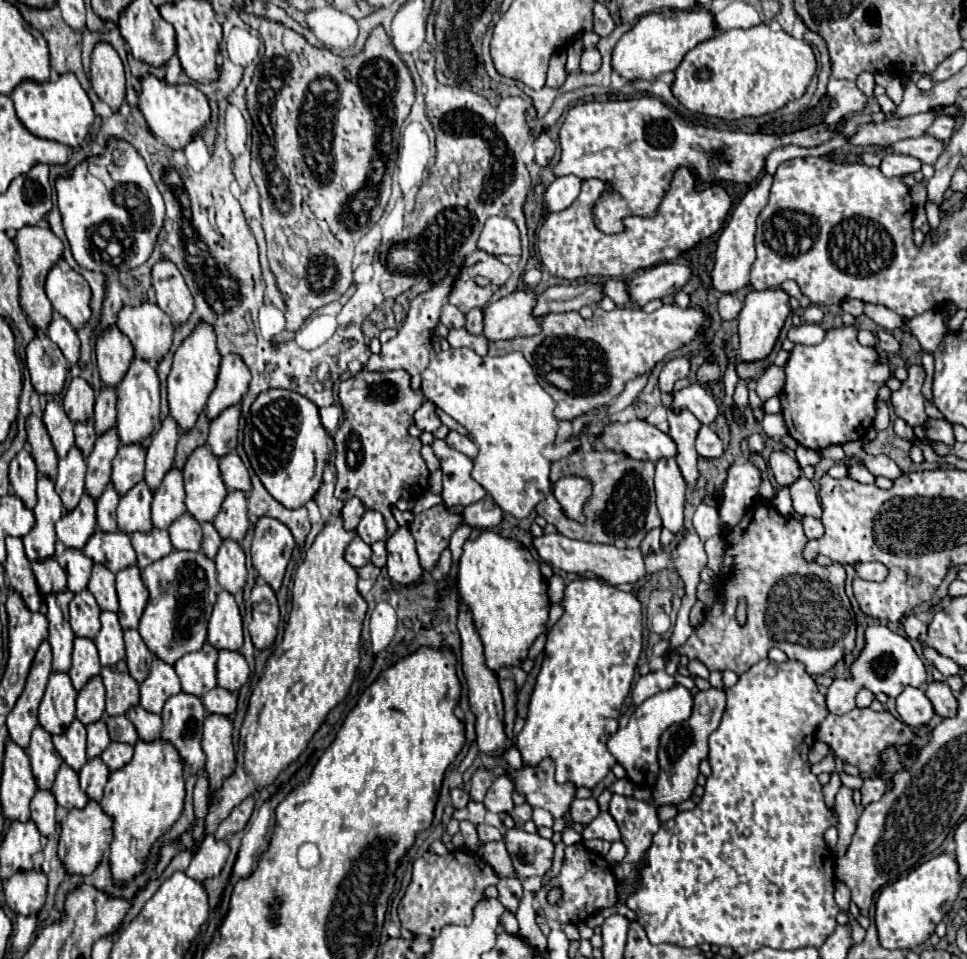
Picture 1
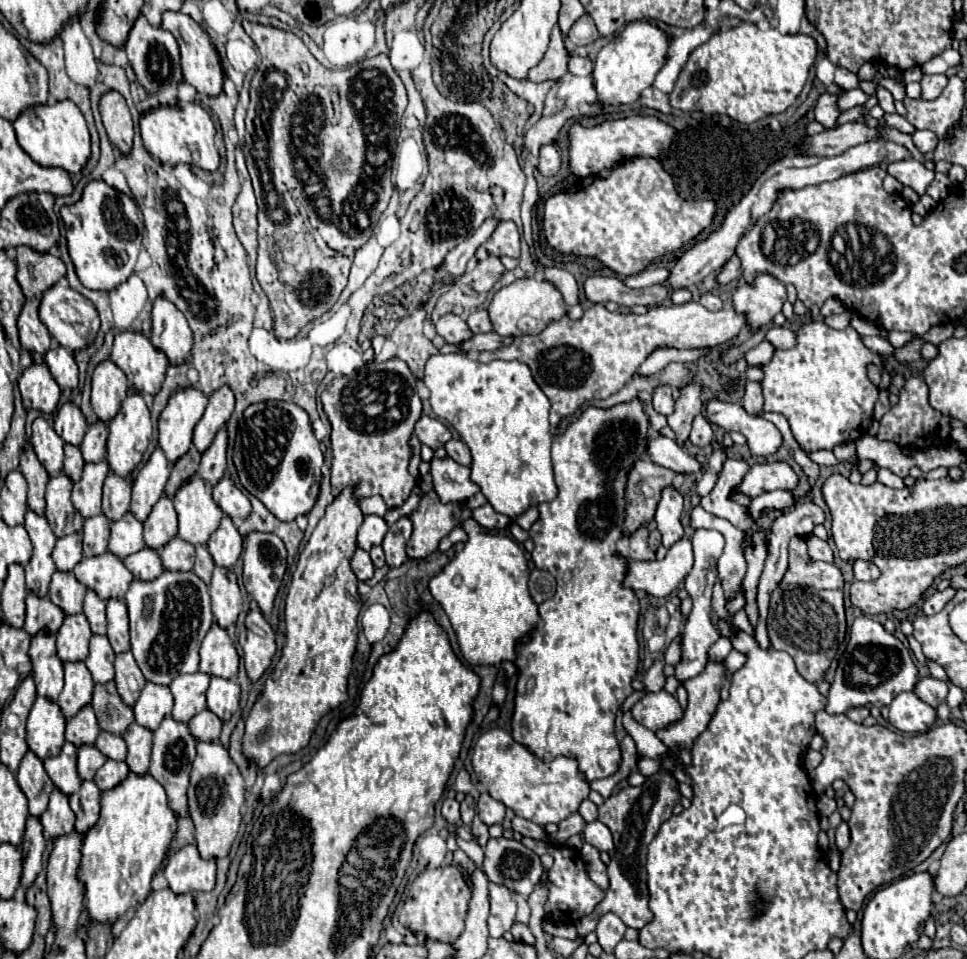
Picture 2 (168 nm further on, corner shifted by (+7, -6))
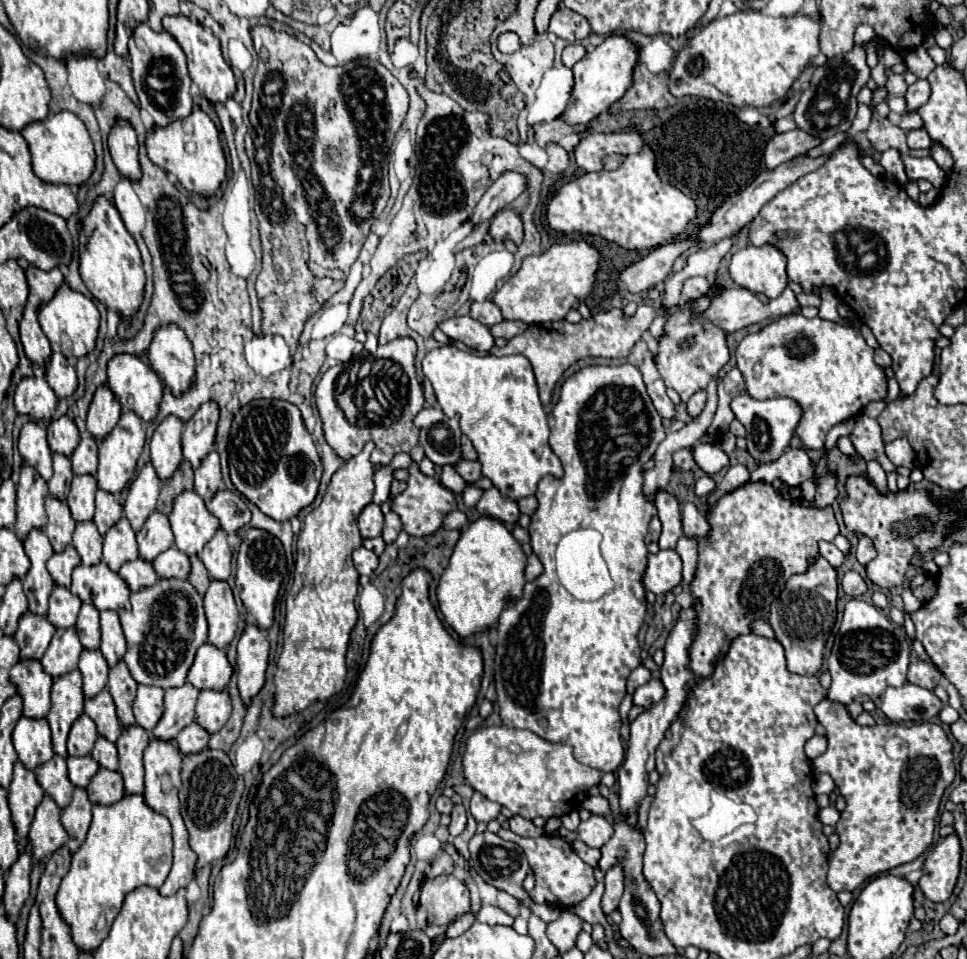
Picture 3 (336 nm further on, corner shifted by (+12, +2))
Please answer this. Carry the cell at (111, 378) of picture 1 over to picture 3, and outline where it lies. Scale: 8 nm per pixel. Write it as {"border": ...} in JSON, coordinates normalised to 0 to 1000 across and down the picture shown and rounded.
{"border":[[[105,403],[99,407],[97,417],[93,421],[91,428],[91,450],[103,461],[108,459],[108,455],[112,455],[112,450],[116,450],[116,446],[122,442],[122,436],[126,432],[124,421],[118,417],[118,411],[114,409],[112,403]]]}

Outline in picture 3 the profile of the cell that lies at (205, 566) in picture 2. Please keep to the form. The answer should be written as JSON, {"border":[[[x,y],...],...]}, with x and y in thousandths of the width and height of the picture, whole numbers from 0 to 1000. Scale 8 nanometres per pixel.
{"border":[[[199,580],[199,596],[196,596],[196,603],[194,607],[203,613],[203,617],[207,621],[211,621],[211,617],[215,615],[215,609],[217,609],[217,603],[215,603],[215,596],[211,592],[211,588],[205,584],[205,580]]]}

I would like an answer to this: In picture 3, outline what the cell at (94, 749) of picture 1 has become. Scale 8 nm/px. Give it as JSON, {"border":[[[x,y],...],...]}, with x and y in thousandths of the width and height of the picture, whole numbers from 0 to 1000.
{"border":[[[83,788],[70,790],[70,811],[79,822],[89,822],[95,813],[95,809],[101,805],[101,797],[95,788]]]}

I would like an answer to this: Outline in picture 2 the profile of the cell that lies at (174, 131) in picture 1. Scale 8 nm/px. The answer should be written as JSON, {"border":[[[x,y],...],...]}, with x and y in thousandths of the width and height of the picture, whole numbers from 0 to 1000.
{"border":[[[183,104],[181,111],[162,111],[146,121],[146,144],[156,163],[177,173],[191,169],[210,177],[222,177],[226,173],[226,158],[222,154],[222,129],[218,121],[204,106]]]}

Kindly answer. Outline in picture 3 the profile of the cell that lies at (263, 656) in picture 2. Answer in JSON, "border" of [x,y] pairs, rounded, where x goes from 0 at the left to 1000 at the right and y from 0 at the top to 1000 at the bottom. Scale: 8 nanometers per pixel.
{"border":[[[254,653],[246,667],[246,719],[254,736],[275,709],[279,672],[267,653]]]}

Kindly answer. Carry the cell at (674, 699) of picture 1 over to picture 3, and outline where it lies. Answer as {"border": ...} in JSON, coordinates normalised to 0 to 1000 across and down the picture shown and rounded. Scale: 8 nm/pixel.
{"border":[[[674,707],[670,713],[658,717],[658,722],[656,722],[656,734],[670,738],[674,734],[680,734],[687,728],[687,724],[689,724],[689,717],[687,717],[685,709]]]}

